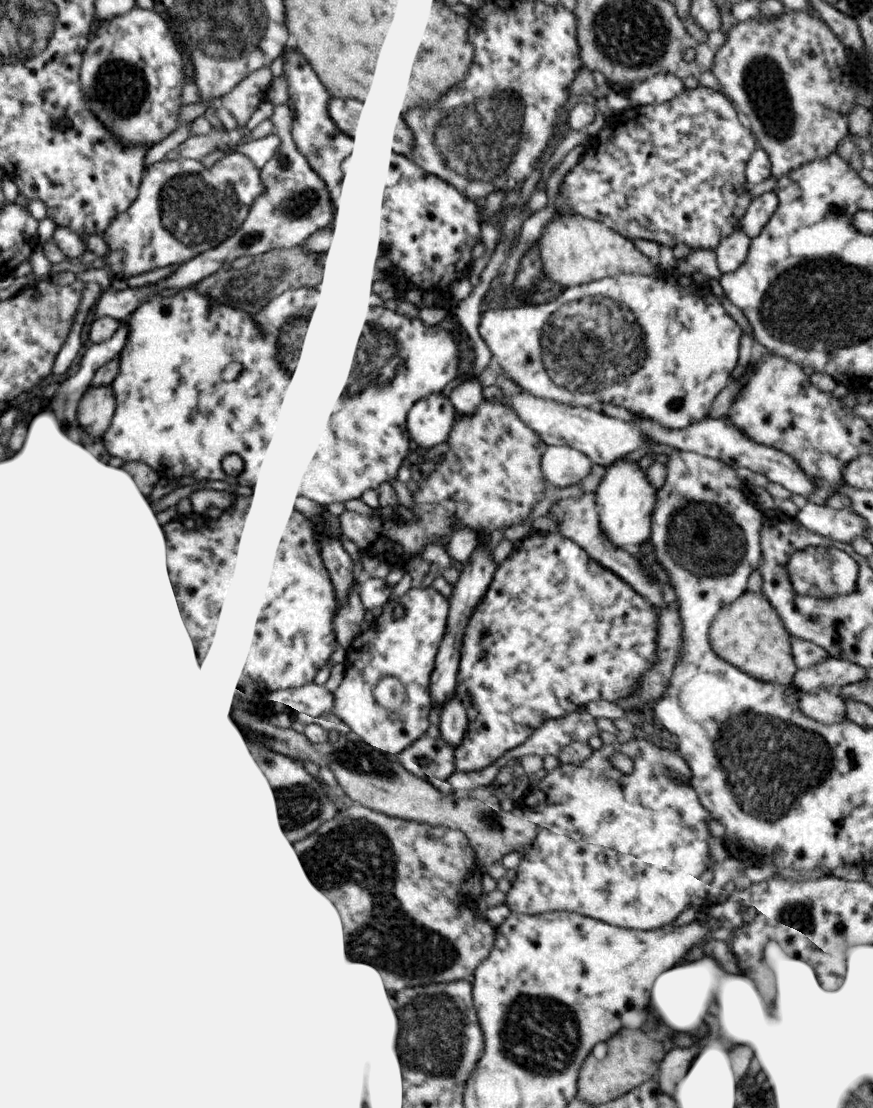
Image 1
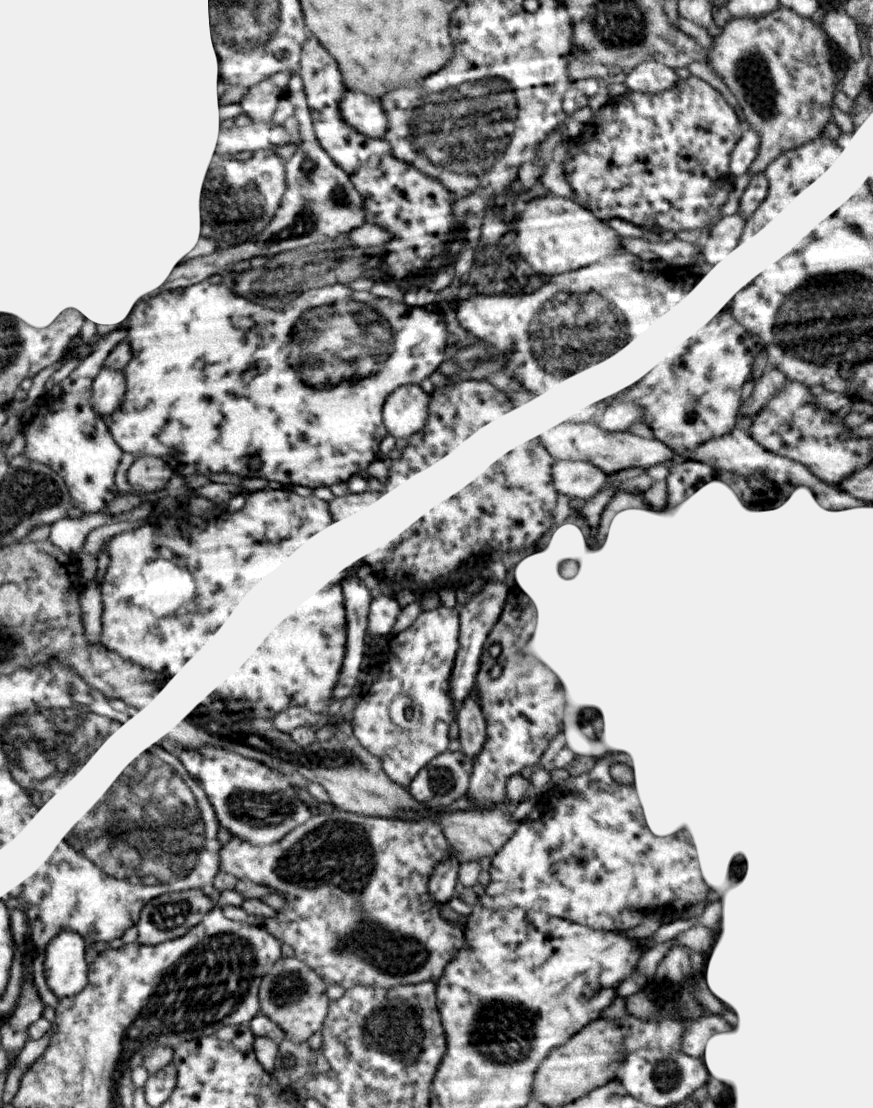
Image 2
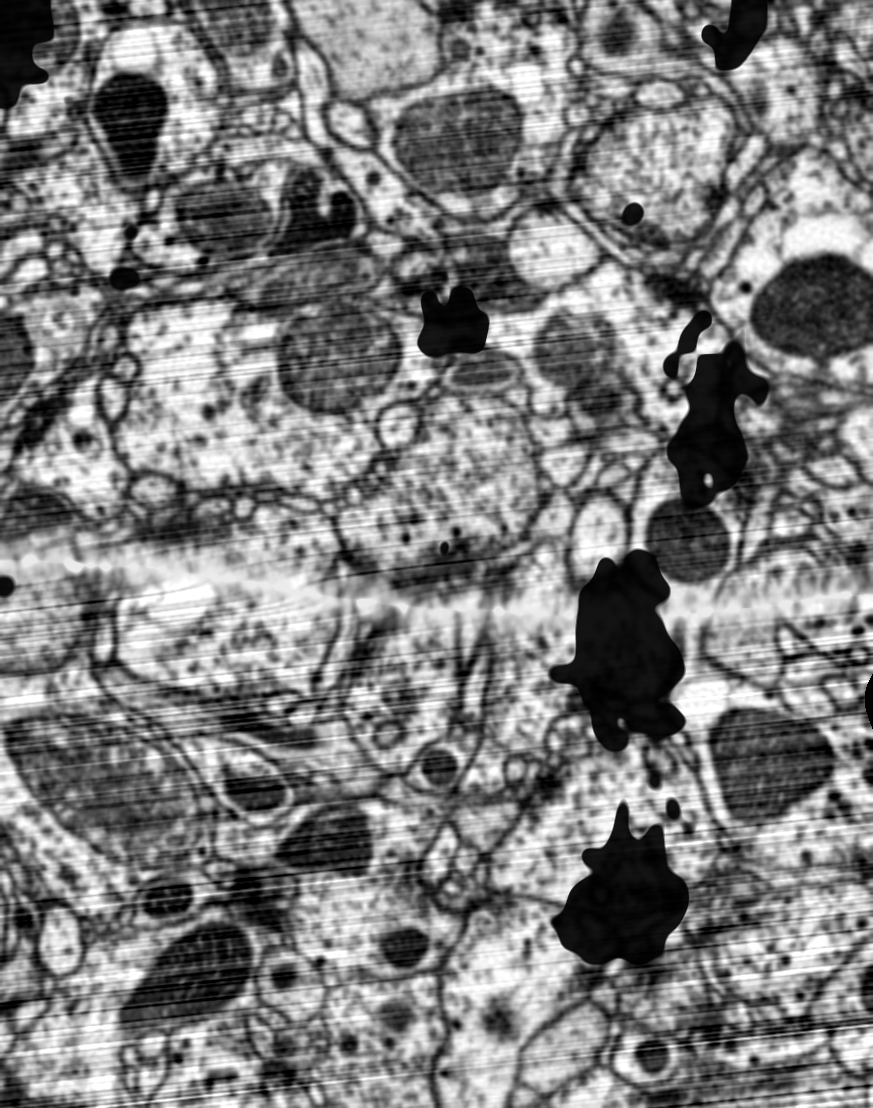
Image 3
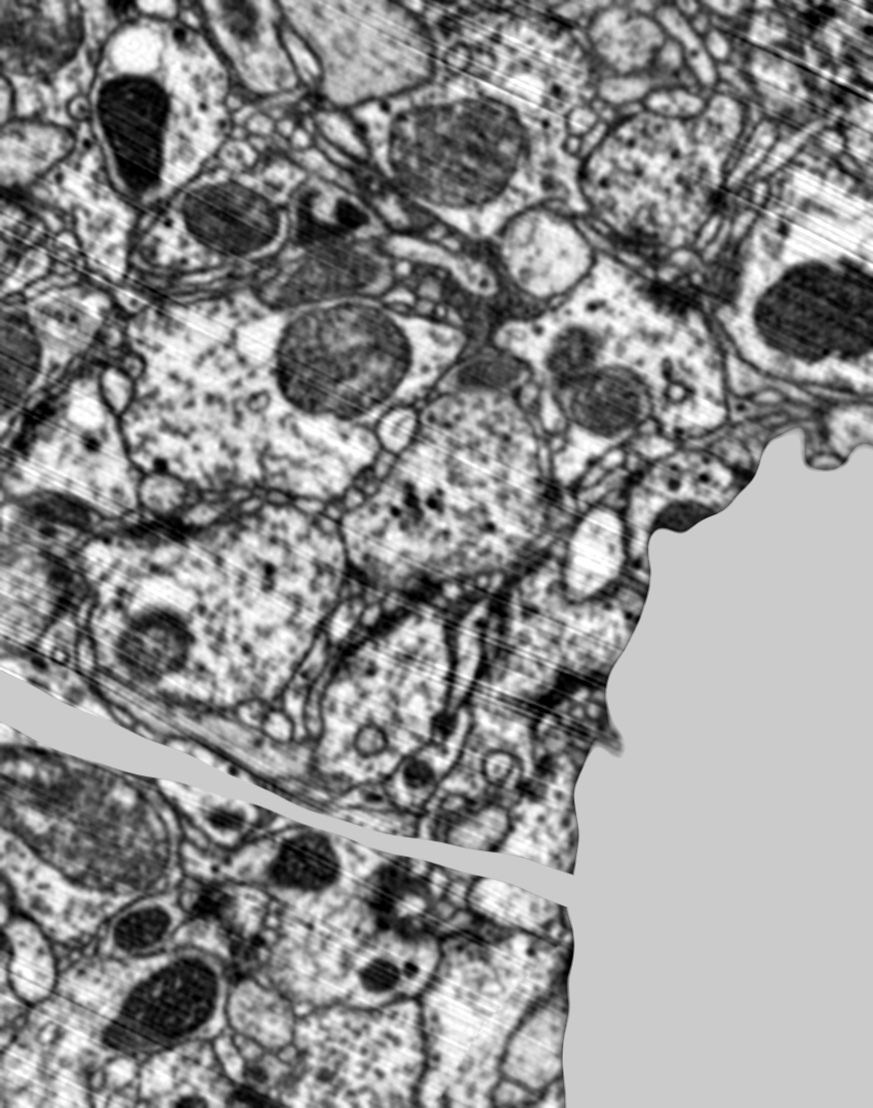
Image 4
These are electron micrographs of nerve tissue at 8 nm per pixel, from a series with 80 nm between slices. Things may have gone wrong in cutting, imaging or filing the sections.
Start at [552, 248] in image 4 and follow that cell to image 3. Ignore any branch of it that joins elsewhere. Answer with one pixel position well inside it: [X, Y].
[548, 251]

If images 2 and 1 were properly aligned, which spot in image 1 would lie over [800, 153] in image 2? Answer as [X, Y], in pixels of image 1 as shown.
[808, 163]

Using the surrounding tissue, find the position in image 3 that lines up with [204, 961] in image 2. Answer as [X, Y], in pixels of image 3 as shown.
[203, 947]

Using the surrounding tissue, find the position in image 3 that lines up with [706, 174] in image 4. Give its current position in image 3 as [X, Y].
[700, 172]

